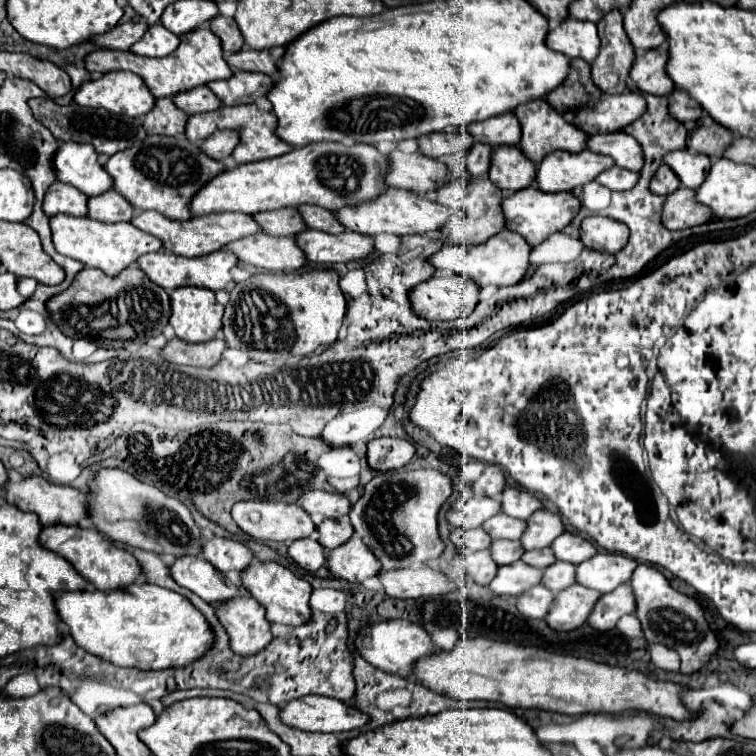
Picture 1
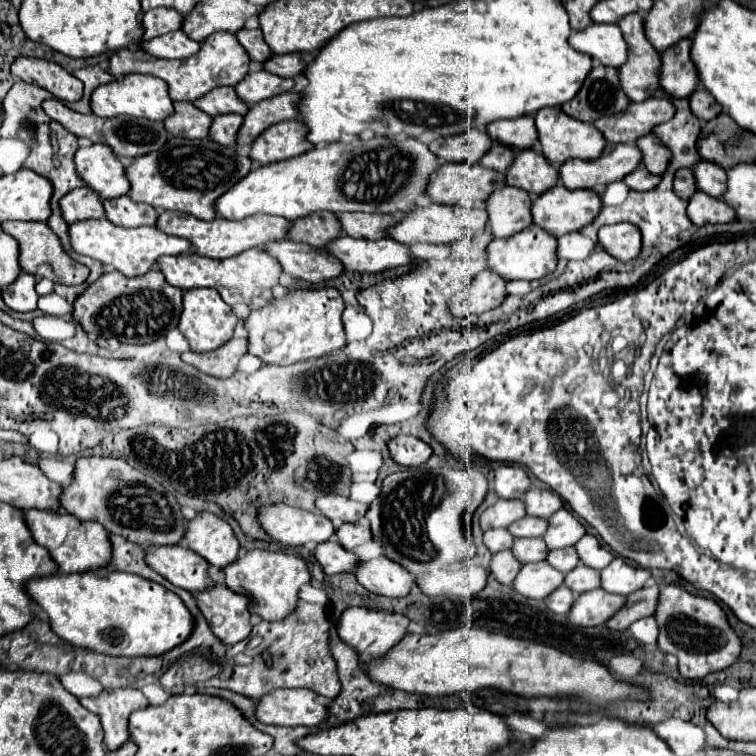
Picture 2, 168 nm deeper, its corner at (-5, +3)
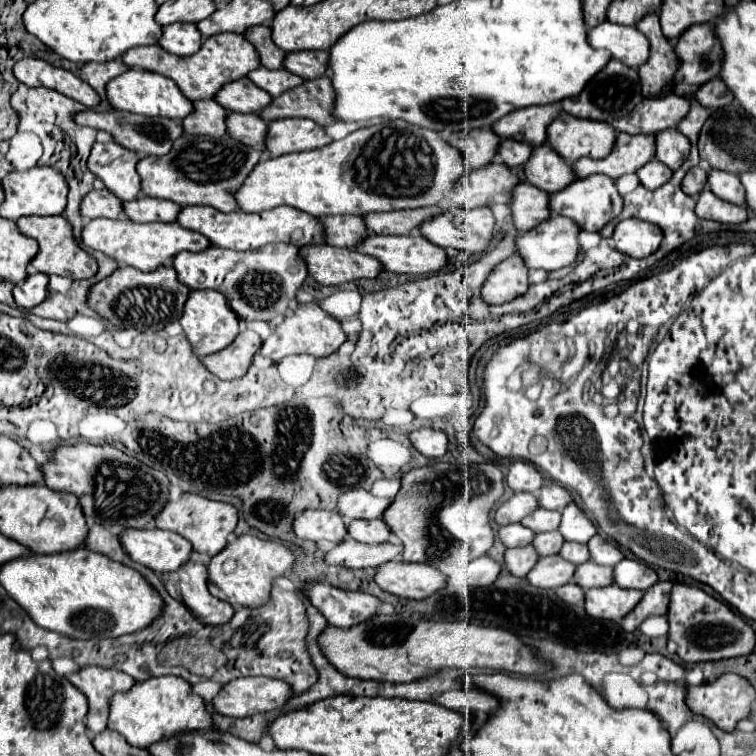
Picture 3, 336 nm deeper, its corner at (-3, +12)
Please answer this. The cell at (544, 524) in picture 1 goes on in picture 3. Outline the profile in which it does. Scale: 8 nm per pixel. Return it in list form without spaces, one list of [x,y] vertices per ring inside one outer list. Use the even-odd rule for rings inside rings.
[[[569,504],[563,510],[563,520],[561,520],[559,532],[563,534],[565,540],[573,540],[573,542],[579,542],[579,544],[587,544],[597,534],[597,528],[583,514],[583,510],[577,504]]]

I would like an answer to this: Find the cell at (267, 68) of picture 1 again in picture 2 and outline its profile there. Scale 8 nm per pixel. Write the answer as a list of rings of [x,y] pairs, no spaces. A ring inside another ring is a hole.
[[[299,53],[271,55],[267,61],[263,61],[261,67],[279,77],[295,77],[295,75],[303,73],[303,69],[309,65],[309,59],[313,61],[313,55],[309,57],[307,53],[305,55],[299,55]]]

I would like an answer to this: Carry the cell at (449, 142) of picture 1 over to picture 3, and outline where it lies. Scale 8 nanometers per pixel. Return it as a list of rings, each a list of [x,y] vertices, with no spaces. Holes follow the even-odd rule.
[[[473,130],[469,136],[451,136],[449,142],[461,150],[465,156],[469,168],[483,168],[485,164],[491,164],[497,154],[497,144],[501,144],[501,138],[491,130]]]

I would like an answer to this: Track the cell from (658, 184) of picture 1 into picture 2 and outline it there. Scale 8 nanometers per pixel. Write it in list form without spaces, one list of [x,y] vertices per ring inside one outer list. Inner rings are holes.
[[[679,169],[679,171],[675,173],[673,191],[675,191],[675,195],[679,195],[681,199],[689,199],[689,197],[697,191],[695,177],[693,177],[693,171],[691,171],[691,169]]]

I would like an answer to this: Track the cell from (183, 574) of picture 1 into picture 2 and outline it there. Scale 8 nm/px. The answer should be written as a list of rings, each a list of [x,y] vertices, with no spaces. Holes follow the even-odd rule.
[[[165,545],[147,551],[147,563],[175,587],[191,593],[211,589],[215,579],[209,573],[209,563],[203,561],[195,551],[181,545]]]

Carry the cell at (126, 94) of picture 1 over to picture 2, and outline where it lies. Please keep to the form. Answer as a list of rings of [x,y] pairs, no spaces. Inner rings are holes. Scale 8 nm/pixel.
[[[131,73],[107,85],[99,85],[99,89],[95,89],[95,93],[91,95],[91,109],[101,117],[131,115],[131,117],[145,117],[151,121],[163,121],[173,113],[173,101],[167,93],[167,83],[163,83],[163,79]]]

